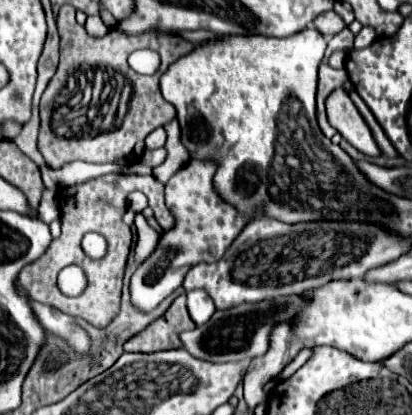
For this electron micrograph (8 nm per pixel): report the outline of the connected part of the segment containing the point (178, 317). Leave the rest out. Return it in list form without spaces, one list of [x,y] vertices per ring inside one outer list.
[[[185,294],[177,296],[175,302],[169,306],[169,310],[157,318],[153,324],[149,324],[145,332],[145,344],[143,352],[155,352],[155,350],[171,350],[181,348],[179,332],[195,328],[193,320],[189,318],[187,306],[185,306]]]

